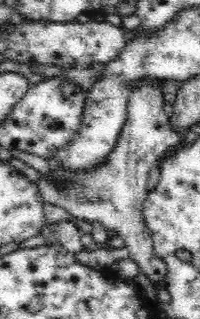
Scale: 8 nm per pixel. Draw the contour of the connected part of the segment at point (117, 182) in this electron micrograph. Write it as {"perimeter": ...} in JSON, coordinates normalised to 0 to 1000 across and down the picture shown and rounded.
{"perimeter":[[[720,241],[700,251],[710,260],[690,273],[670,273],[645,301],[635,370],[610,404],[590,414],[580,448],[505,508],[470,514],[455,527],[395,533],[255,520],[240,542],[200,545],[175,577],[220,636],[320,655],[370,687],[410,687],[455,705],[490,699],[550,740],[580,737],[615,749],[625,771],[650,787],[650,812],[690,828],[700,853],[730,856],[740,868],[755,868],[760,887],[780,887],[800,875],[825,875],[830,828],[770,793],[750,715],[730,708],[730,690],[710,671],[720,630],[745,605],[730,596],[730,567],[740,567],[760,520],[780,514],[820,476],[885,451],[910,423],[855,408],[845,364],[810,348],[825,320],[810,282],[785,266],[790,248]]]}

